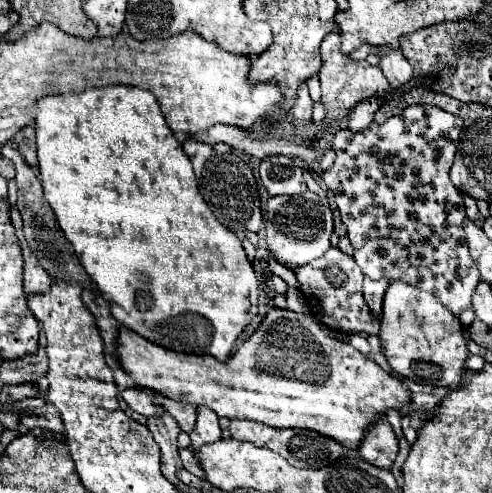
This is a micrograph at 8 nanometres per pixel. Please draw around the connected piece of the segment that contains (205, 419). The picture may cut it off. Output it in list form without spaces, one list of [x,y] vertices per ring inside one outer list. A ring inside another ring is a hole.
[[[198,407],[198,421],[194,431],[190,433],[192,451],[198,451],[202,445],[206,443],[214,443],[218,439],[222,439],[222,431],[218,427],[218,415],[214,415],[214,411],[210,411],[208,407]]]

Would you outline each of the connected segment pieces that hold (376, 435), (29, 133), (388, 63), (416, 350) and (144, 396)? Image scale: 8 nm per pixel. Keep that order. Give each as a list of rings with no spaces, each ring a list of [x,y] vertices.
[[[378,417],[378,421],[368,429],[364,441],[360,443],[360,457],[374,467],[390,471],[396,455],[398,439],[386,417]]]
[[[26,125],[22,131],[18,131],[18,135],[14,135],[14,141],[18,145],[18,153],[22,155],[22,159],[32,167],[38,169],[38,161],[36,161],[36,137],[34,137],[34,125]]]
[[[388,49],[388,53],[380,59],[380,69],[386,75],[386,79],[390,81],[392,89],[404,87],[414,75],[410,63],[406,61],[406,57],[402,55],[400,49]]]
[[[394,281],[384,295],[378,337],[394,373],[428,387],[460,383],[462,365],[468,359],[464,327],[458,317],[446,311],[446,307],[442,307],[442,303],[428,291],[418,291],[408,283]]]
[[[136,387],[124,389],[124,391],[122,391],[122,399],[126,401],[126,405],[128,405],[132,411],[136,411],[136,413],[140,413],[140,415],[144,415],[144,417],[160,417],[160,415],[162,415],[162,411],[156,409],[154,399],[152,399],[148,393],[144,393],[142,389],[136,389]]]

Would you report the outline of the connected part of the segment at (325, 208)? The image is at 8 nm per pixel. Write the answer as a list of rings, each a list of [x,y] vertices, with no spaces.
[[[306,191],[302,195],[280,195],[280,197],[270,197],[266,203],[266,243],[270,255],[290,269],[292,273],[322,257],[328,247],[330,247],[330,235],[332,235],[332,211],[328,201],[324,201],[320,195]]]

